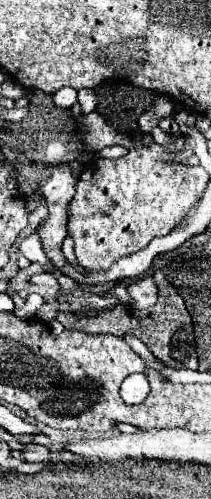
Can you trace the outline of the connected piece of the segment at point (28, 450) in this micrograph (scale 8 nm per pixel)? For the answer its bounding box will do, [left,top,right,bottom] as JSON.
[23,444,49,462]

